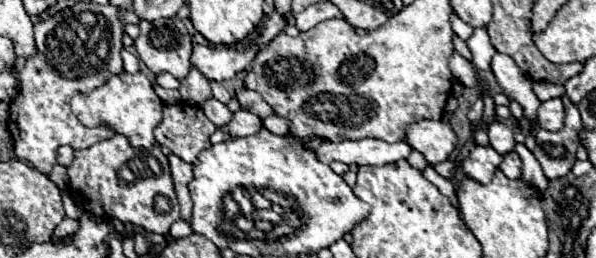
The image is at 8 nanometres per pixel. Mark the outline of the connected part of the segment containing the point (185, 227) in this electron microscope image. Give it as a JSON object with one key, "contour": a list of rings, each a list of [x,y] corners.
{"contour":[[[177,220],[173,226],[171,226],[171,230],[169,230],[169,234],[173,236],[173,238],[185,238],[185,236],[189,236],[193,232],[193,228],[191,228],[191,224],[189,222],[185,222],[185,220]]]}

